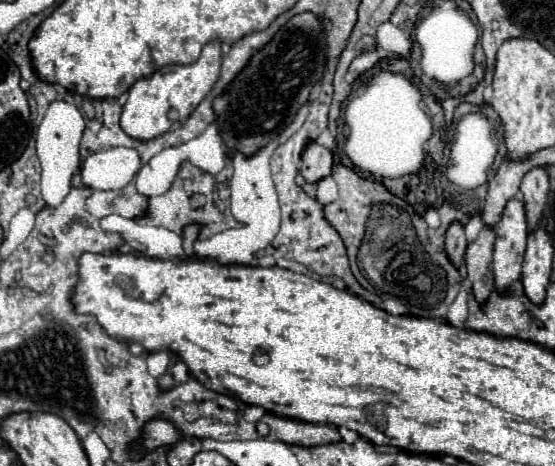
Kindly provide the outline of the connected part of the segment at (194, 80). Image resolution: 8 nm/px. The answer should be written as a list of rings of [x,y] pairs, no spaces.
[[[212,40],[202,48],[200,58],[194,64],[172,64],[156,70],[150,78],[140,78],[130,90],[128,100],[122,108],[120,126],[122,130],[138,140],[152,140],[172,128],[172,120],[168,118],[168,110],[176,108],[180,118],[188,118],[194,108],[210,94],[218,76],[220,76],[220,62],[222,62],[222,42]]]

